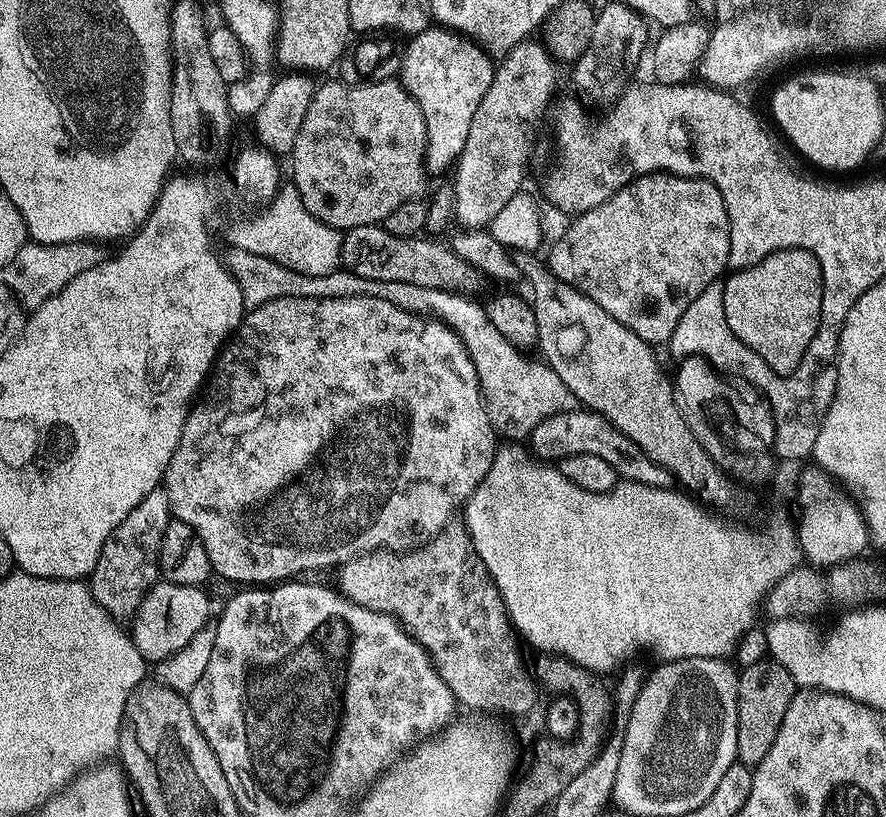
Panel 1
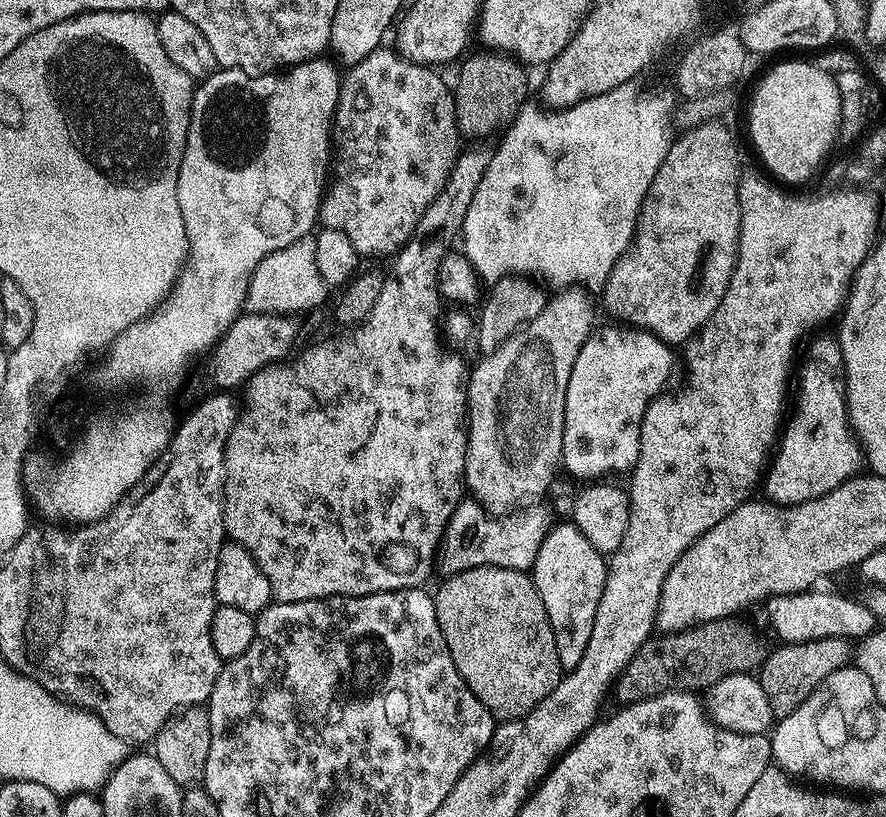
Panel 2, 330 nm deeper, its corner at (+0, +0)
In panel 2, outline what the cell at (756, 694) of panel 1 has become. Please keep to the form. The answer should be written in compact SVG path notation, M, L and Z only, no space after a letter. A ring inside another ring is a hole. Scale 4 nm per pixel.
M846 636L838 638L818 638L801 644L781 643L767 653L764 663L758 672L760 684L766 690L766 694L772 703L773 713L777 717L789 716L822 682L836 670L849 667L854 660L853 641Z

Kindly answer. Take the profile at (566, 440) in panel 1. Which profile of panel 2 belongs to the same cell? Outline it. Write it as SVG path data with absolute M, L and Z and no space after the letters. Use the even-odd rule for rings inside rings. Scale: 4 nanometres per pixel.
M471 498L461 499L444 531L438 549L438 572L447 578L462 570L478 566L502 566L510 570L528 572L538 558L538 550L550 527L544 506L522 508L506 516L490 518L488 513Z

